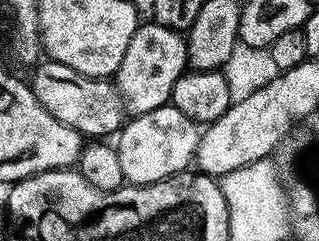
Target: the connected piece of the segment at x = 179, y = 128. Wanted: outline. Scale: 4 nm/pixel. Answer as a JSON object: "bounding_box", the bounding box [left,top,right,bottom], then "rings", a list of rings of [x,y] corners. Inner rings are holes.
{"bounding_box":[117,103,201,186],"rings":[[[167,103],[127,120],[117,139],[118,156],[126,182],[131,186],[146,186],[185,172],[195,160],[201,132],[196,123],[185,117],[173,104]]]}

